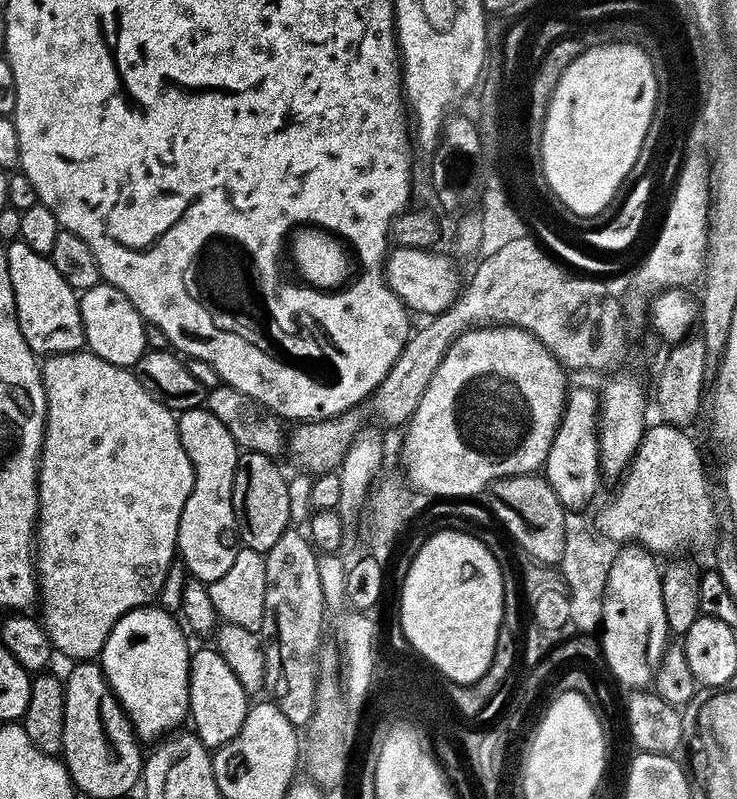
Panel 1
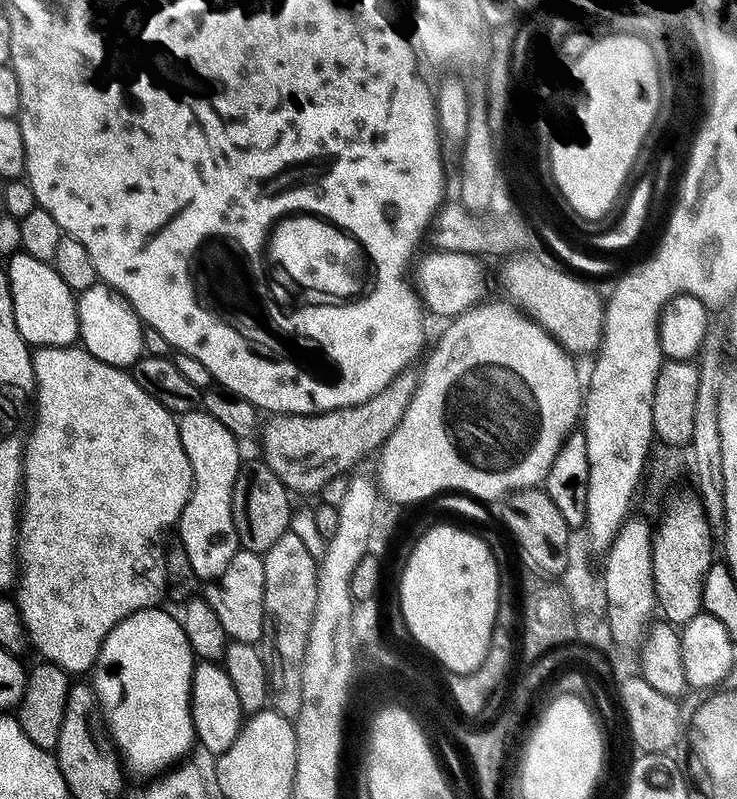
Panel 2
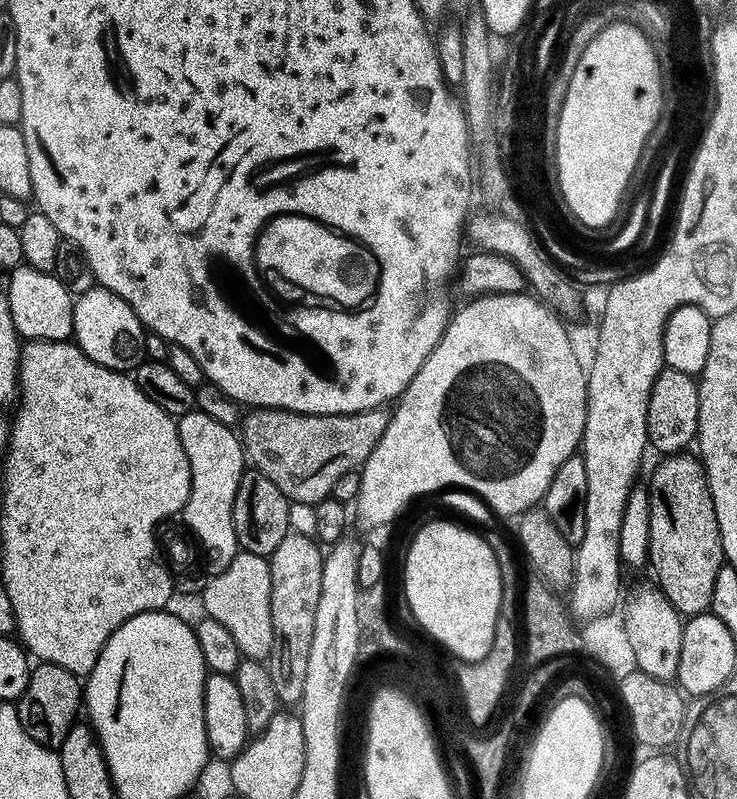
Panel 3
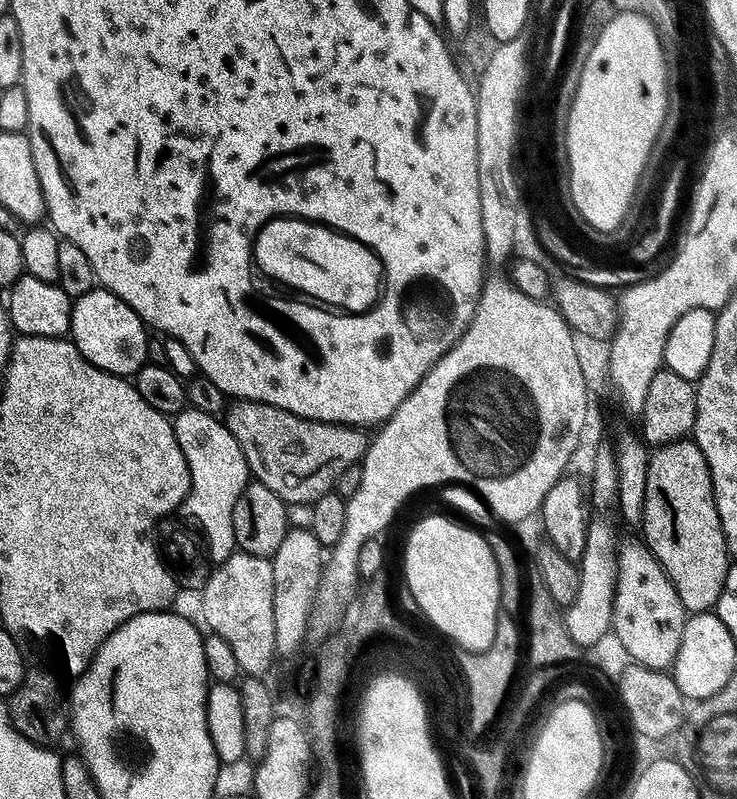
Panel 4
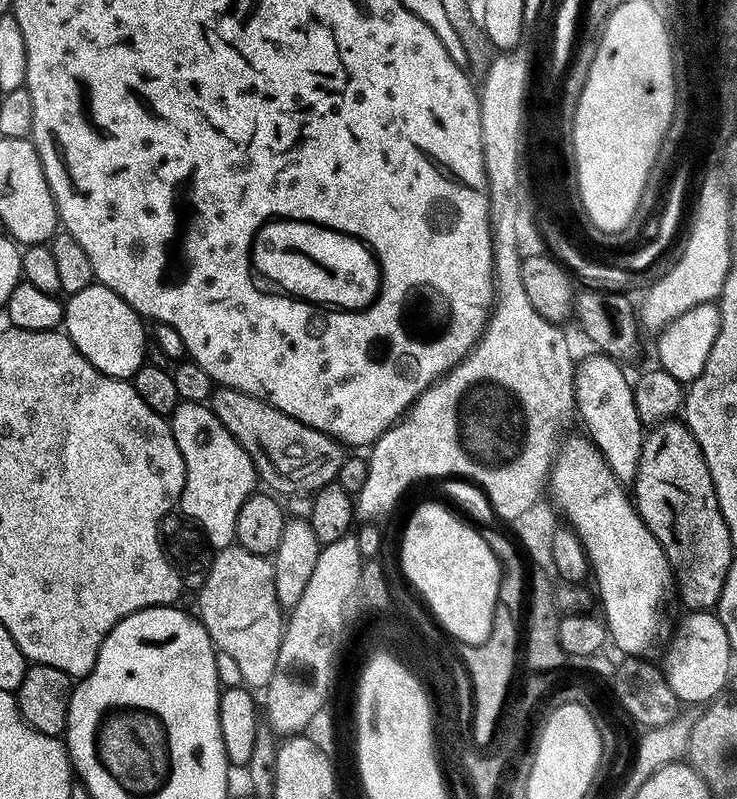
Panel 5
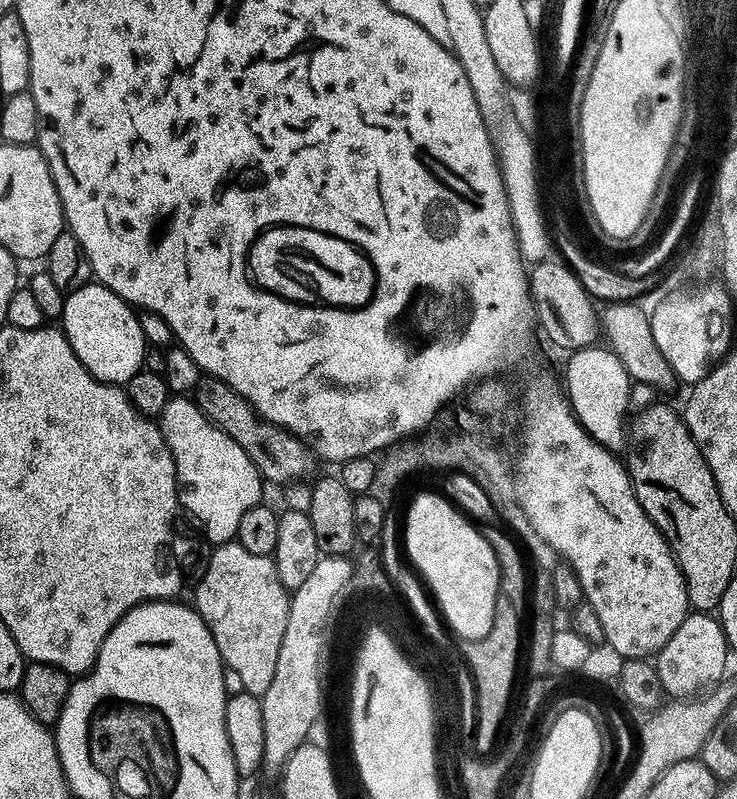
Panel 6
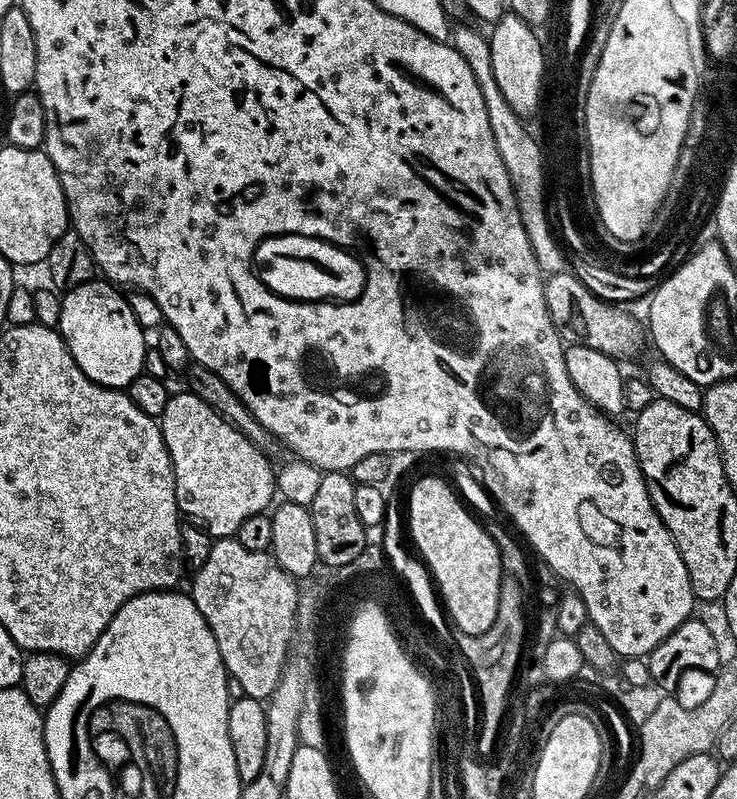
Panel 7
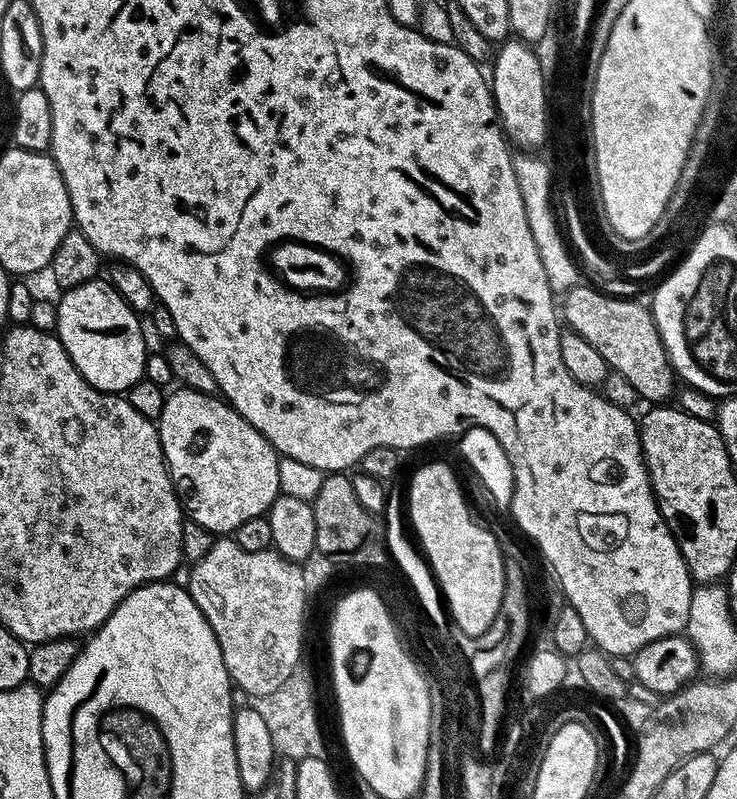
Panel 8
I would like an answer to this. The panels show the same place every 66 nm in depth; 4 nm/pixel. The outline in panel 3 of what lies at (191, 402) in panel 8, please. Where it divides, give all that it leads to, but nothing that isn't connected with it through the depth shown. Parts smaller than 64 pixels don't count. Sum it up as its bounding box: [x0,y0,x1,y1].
[176,410,246,577]

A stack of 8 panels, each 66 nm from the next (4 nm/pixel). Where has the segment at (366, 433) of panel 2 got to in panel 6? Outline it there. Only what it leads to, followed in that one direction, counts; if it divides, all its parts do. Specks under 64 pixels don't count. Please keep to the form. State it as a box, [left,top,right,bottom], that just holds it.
[194,375,313,486]

